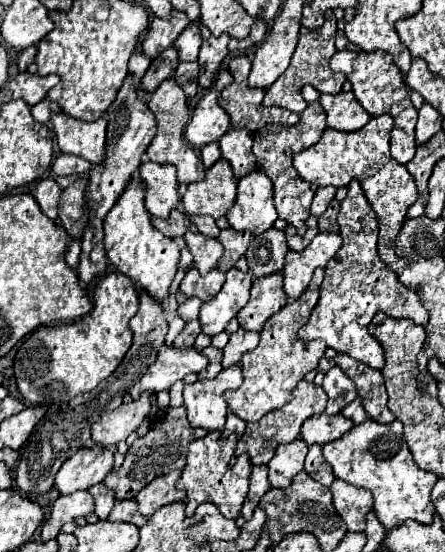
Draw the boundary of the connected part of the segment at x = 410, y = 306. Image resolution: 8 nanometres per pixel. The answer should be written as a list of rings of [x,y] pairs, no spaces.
[[[358,180],[348,184],[348,196],[340,204],[338,224],[342,248],[328,262],[326,276],[320,288],[320,300],[312,310],[308,324],[298,330],[298,336],[302,342],[324,340],[328,348],[334,348],[336,352],[348,354],[354,360],[360,360],[370,368],[380,370],[384,366],[384,350],[368,332],[368,324],[376,316],[376,312],[382,310],[392,318],[408,318],[418,326],[424,326],[428,322],[428,312],[422,306],[418,294],[404,288],[398,282],[398,276],[386,264],[382,264],[376,252],[378,220]]]

